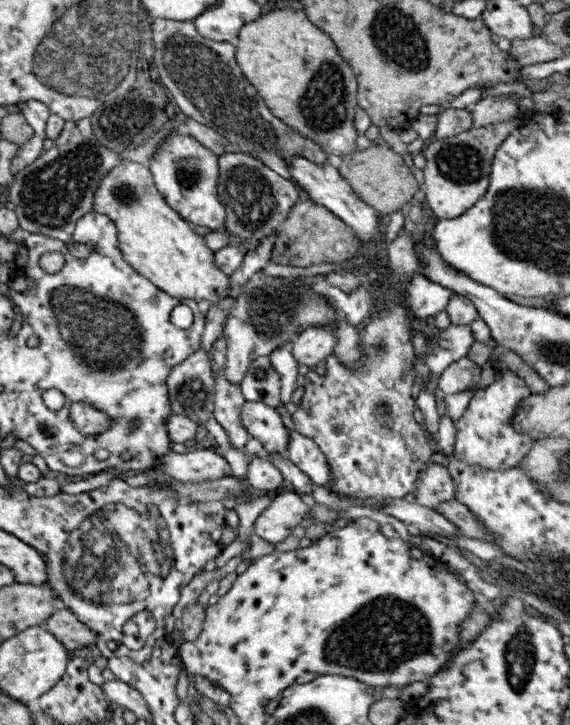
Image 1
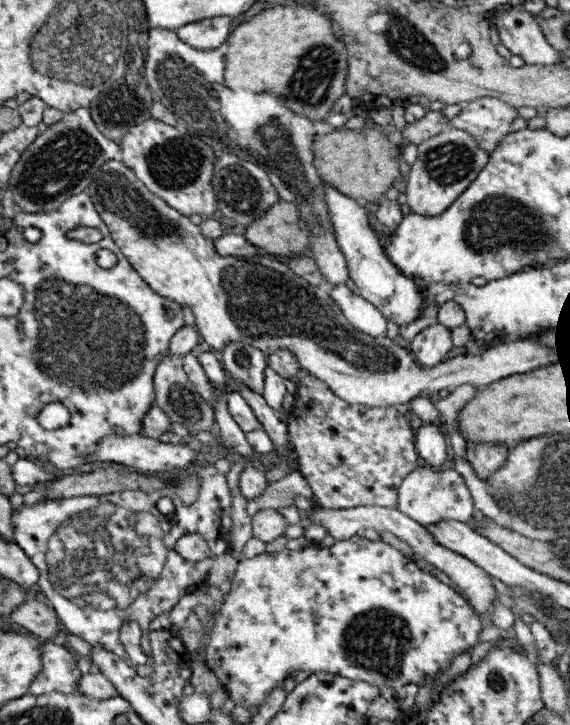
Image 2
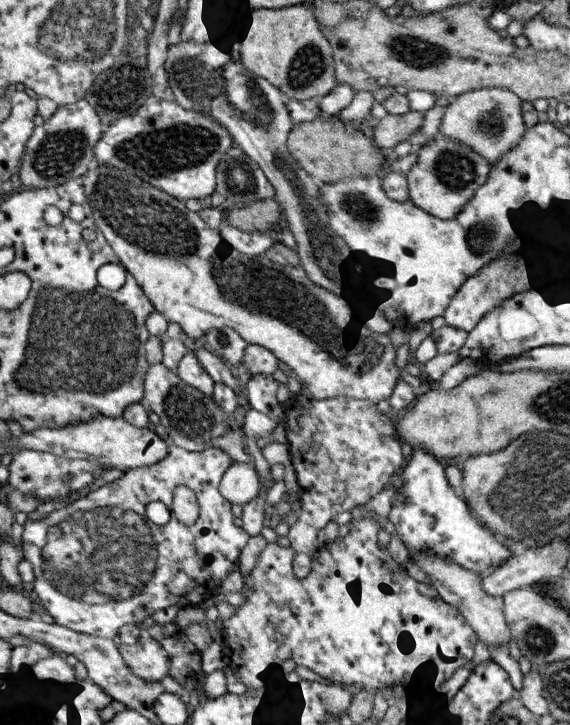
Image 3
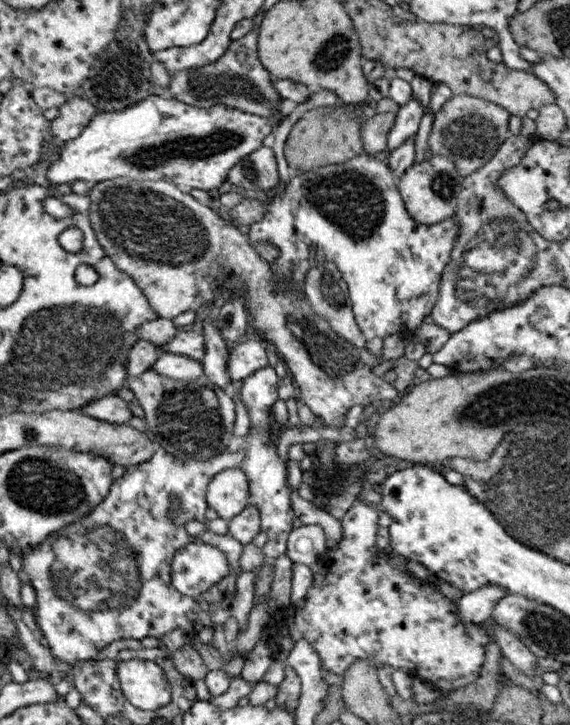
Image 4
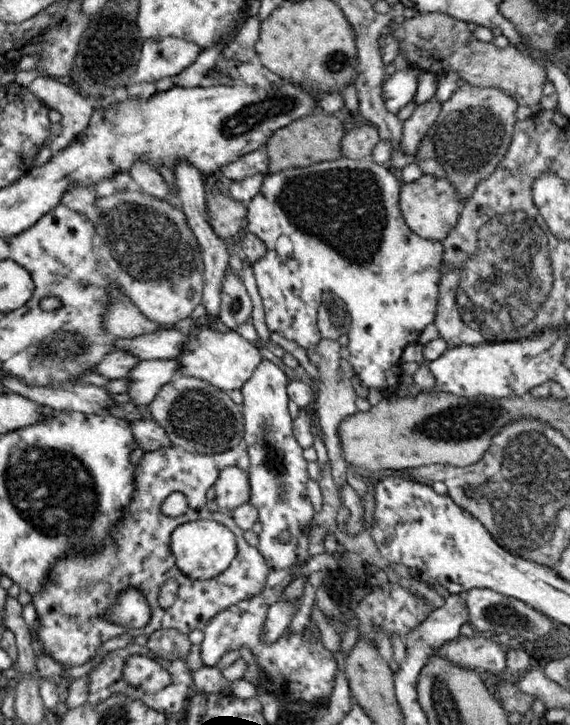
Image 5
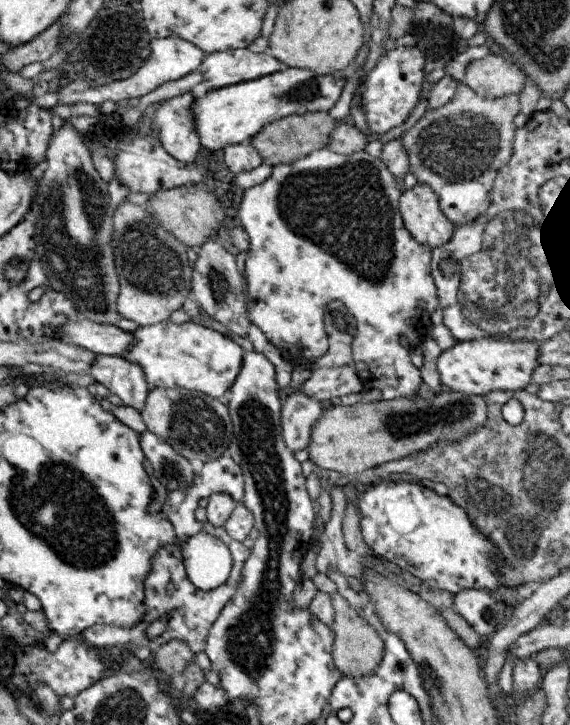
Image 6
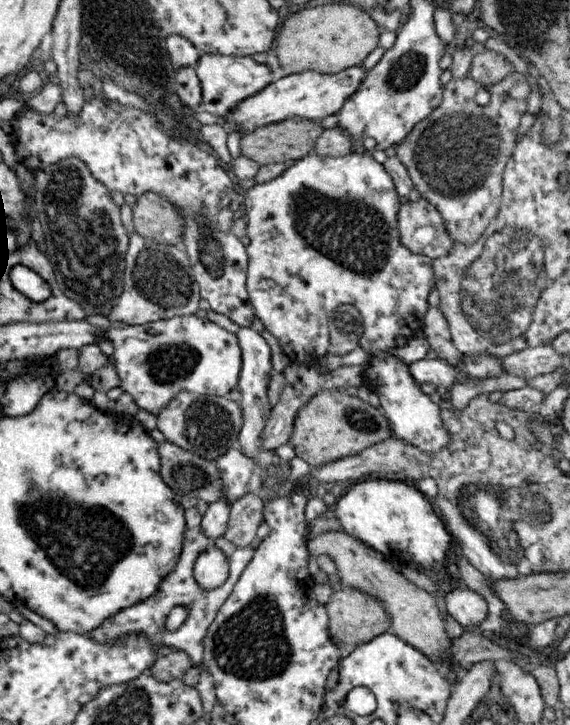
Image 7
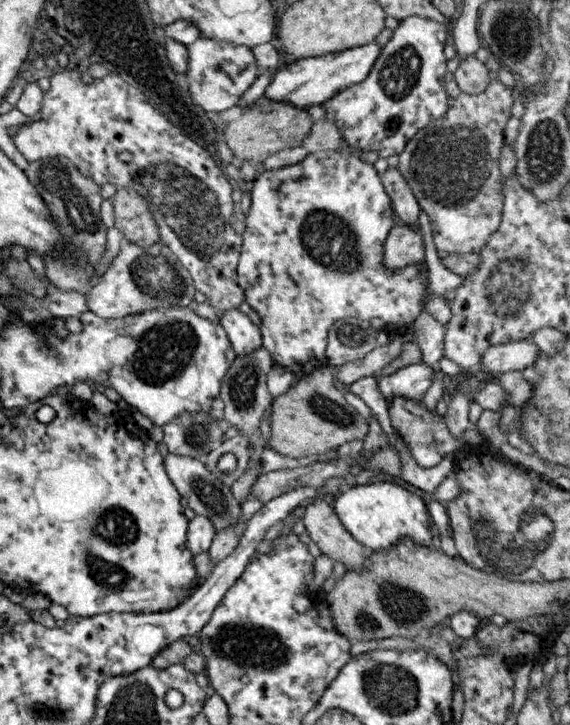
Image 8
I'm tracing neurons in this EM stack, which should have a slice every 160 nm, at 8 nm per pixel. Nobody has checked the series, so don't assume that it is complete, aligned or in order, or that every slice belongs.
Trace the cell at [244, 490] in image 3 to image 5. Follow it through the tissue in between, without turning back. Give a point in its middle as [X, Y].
[231, 488]

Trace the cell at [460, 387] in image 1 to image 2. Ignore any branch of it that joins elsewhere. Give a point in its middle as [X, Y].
[261, 302]

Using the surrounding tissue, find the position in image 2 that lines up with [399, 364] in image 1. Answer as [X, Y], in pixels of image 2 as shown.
[397, 372]

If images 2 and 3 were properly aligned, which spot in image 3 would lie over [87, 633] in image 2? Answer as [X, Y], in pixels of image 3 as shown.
[87, 626]

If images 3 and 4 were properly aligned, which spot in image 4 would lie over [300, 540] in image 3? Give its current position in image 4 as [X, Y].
[301, 541]

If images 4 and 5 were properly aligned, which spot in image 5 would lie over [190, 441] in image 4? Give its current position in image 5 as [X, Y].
[203, 434]

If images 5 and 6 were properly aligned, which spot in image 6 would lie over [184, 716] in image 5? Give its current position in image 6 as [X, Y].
[191, 722]

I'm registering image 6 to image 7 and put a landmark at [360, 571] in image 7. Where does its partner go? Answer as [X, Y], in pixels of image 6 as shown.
[363, 577]

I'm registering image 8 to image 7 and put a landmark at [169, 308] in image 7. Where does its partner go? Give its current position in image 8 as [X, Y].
[163, 301]

